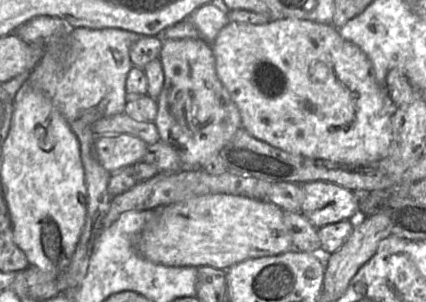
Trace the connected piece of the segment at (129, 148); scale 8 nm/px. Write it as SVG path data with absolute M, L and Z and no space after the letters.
M128 133L100 135L95 140L95 154L100 164L110 173L143 160L148 144Z

